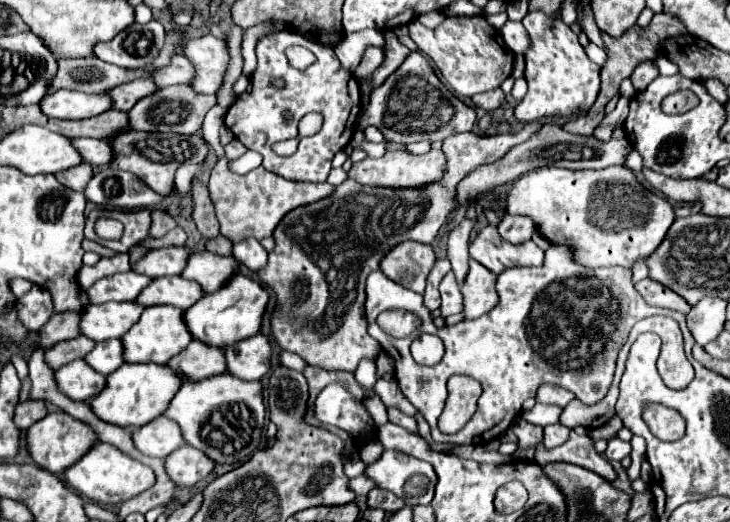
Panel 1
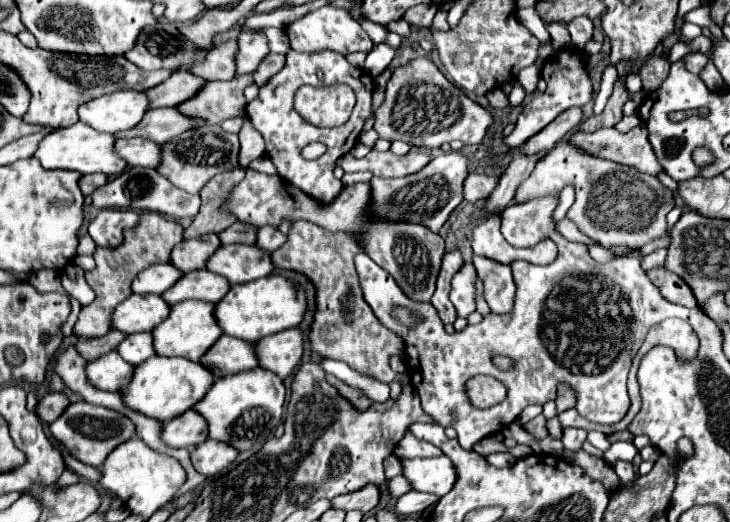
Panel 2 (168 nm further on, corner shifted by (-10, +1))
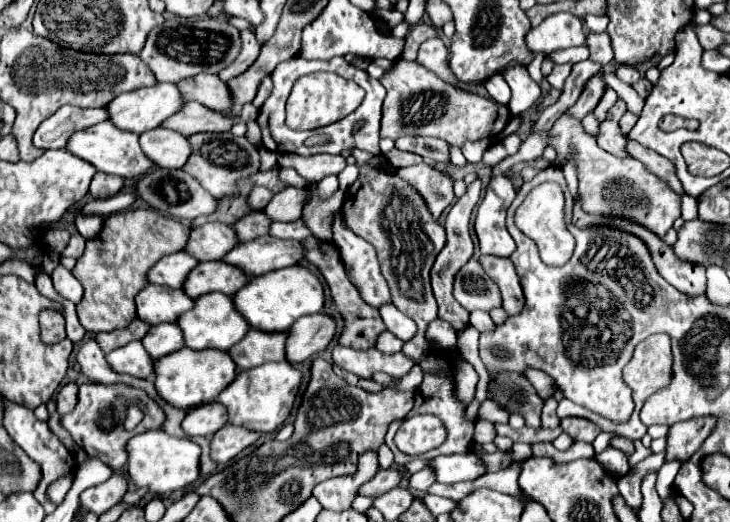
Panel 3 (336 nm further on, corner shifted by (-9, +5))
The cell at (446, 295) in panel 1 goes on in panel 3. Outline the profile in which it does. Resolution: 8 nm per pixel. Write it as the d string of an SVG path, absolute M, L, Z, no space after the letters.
M469 259L455 275L453 297L467 311L473 311L473 309L489 311L501 305L497 285L487 277L487 273L483 271L477 259Z

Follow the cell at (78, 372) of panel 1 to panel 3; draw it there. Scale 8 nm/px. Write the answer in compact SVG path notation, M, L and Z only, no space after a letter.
M131 341L107 355L107 363L113 371L139 379L151 379L151 357L147 357L141 341Z

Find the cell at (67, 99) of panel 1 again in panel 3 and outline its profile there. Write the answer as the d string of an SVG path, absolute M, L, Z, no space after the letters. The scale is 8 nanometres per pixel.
M157 83L155 87L141 87L135 91L121 93L105 109L109 111L109 121L115 127L131 133L143 133L147 129L159 127L171 113L177 113L181 107L183 107L183 101L177 87L173 83Z

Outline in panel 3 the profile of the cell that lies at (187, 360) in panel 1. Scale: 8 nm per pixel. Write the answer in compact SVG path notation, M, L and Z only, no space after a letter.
M249 329L247 335L235 343L227 353L237 369L251 369L269 361L285 361L285 333L263 333Z

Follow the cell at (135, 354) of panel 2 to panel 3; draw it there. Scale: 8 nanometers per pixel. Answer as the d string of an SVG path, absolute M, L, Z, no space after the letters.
M163 323L149 329L149 333L141 339L149 357L157 359L171 351L183 347L183 337L179 337L179 327L175 323Z

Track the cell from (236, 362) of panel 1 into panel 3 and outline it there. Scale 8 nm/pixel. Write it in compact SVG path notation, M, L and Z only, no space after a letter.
M323 313L305 315L297 319L287 329L287 339L285 339L287 363L297 365L309 359L311 355L323 351L335 333L337 333L335 323Z

